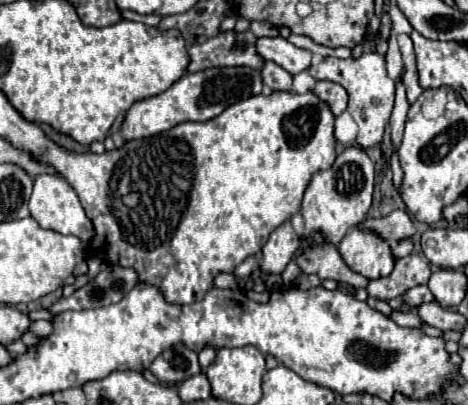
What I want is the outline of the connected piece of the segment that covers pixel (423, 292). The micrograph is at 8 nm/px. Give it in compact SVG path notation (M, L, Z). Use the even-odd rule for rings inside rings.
M414 286L414 288L406 290L406 294L402 298L404 298L404 304L414 310L424 302L432 302L432 294L430 294L428 286Z

